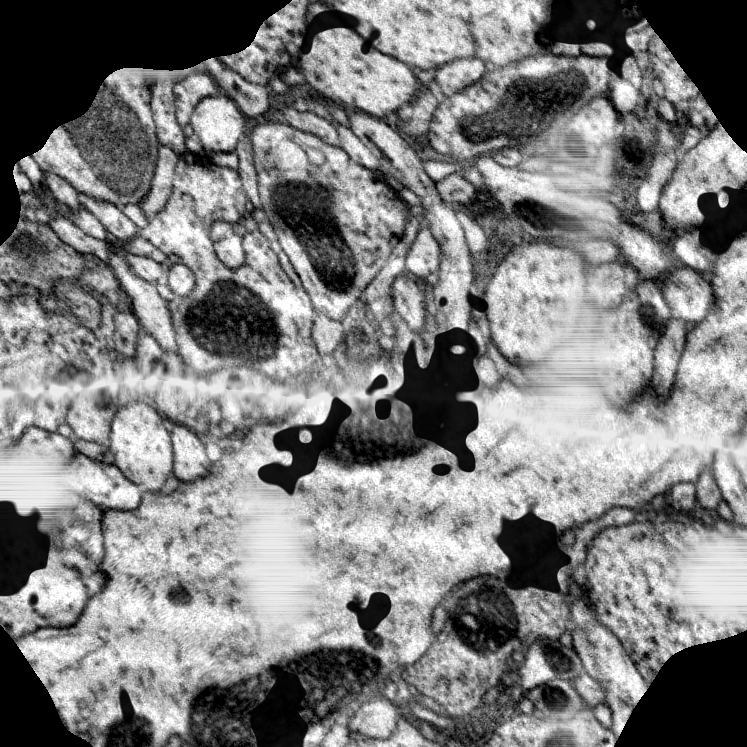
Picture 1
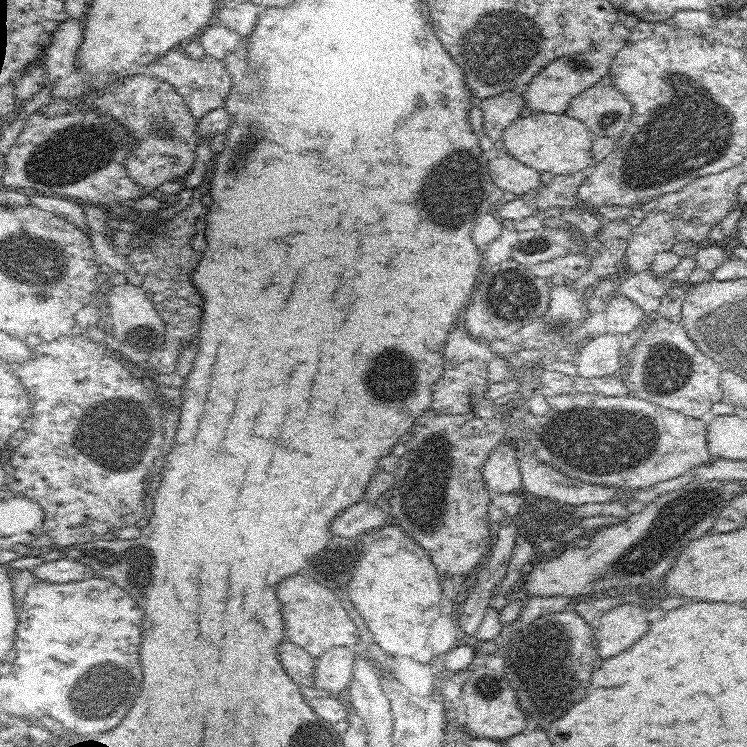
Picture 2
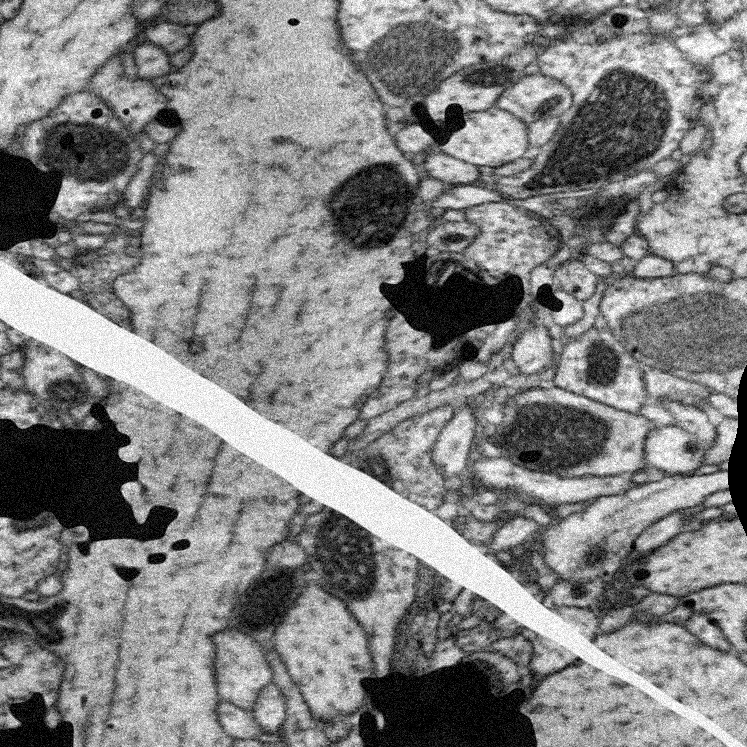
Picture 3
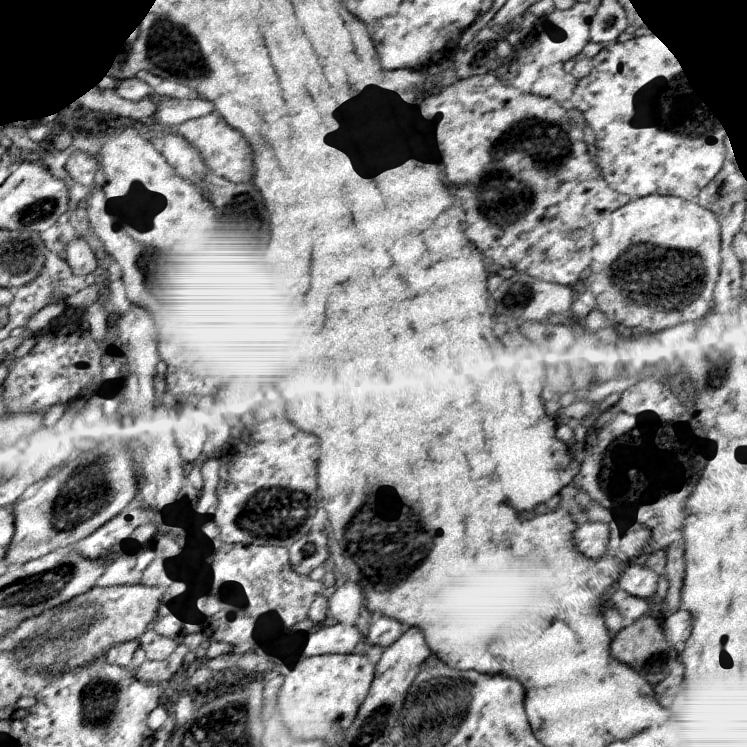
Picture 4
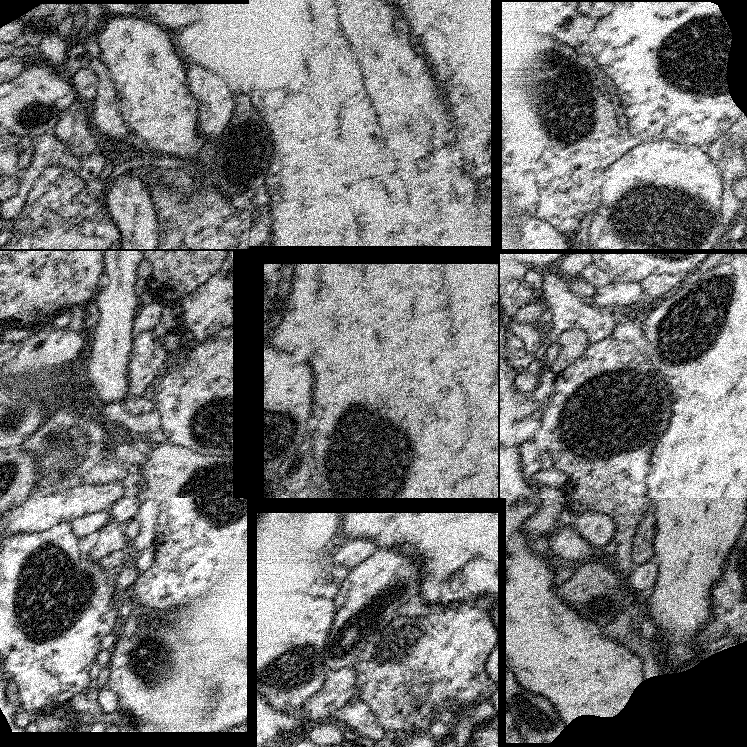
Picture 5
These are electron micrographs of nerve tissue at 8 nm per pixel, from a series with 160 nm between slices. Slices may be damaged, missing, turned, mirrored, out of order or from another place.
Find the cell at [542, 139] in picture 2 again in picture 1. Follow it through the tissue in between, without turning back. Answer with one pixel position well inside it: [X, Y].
[139, 439]

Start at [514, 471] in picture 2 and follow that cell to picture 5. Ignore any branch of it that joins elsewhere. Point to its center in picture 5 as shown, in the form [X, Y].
[148, 354]

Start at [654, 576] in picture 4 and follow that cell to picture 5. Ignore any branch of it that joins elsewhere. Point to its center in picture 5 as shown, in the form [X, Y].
[598, 529]

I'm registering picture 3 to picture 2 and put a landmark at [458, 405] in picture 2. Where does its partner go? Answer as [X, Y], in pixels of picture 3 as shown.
[399, 398]

